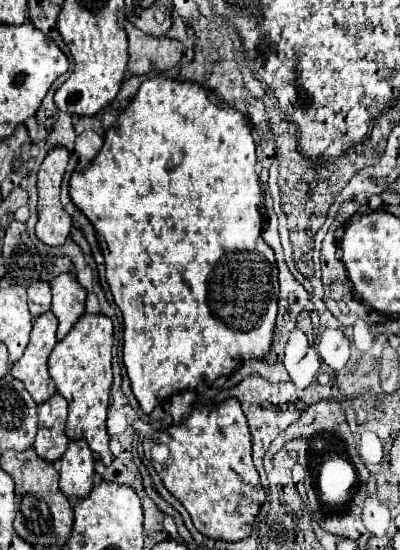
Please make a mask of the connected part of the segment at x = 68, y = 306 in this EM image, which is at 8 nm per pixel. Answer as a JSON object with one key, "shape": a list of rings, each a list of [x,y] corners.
{"shape":[[[61,274],[51,282],[53,306],[51,312],[59,320],[57,338],[63,340],[75,322],[85,314],[85,288],[75,280],[73,274]]]}

